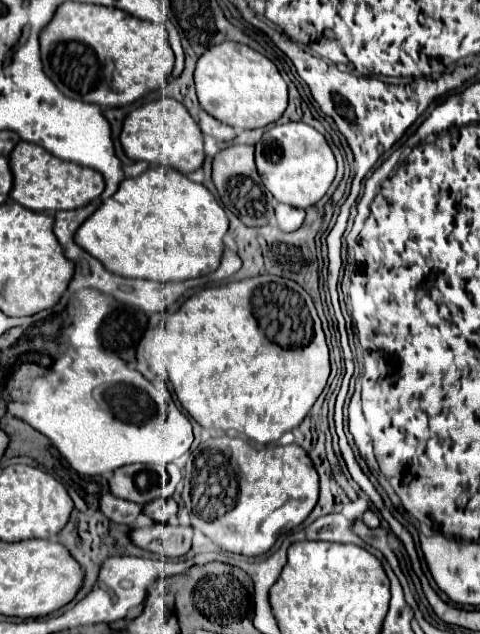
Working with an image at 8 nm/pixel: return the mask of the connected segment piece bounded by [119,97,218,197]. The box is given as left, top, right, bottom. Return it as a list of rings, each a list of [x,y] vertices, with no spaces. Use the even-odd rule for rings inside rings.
[[[161,97],[157,101],[143,105],[143,107],[137,107],[135,111],[131,111],[125,117],[119,141],[121,141],[127,157],[133,161],[147,161],[151,165],[167,165],[181,173],[191,173],[202,165],[204,186],[214,196],[218,196],[211,179],[211,158],[205,158],[205,153],[203,153],[203,135],[199,131],[199,125],[195,123],[195,119],[187,113],[187,109],[179,101]],[[203,159],[205,159],[204,163]]]

